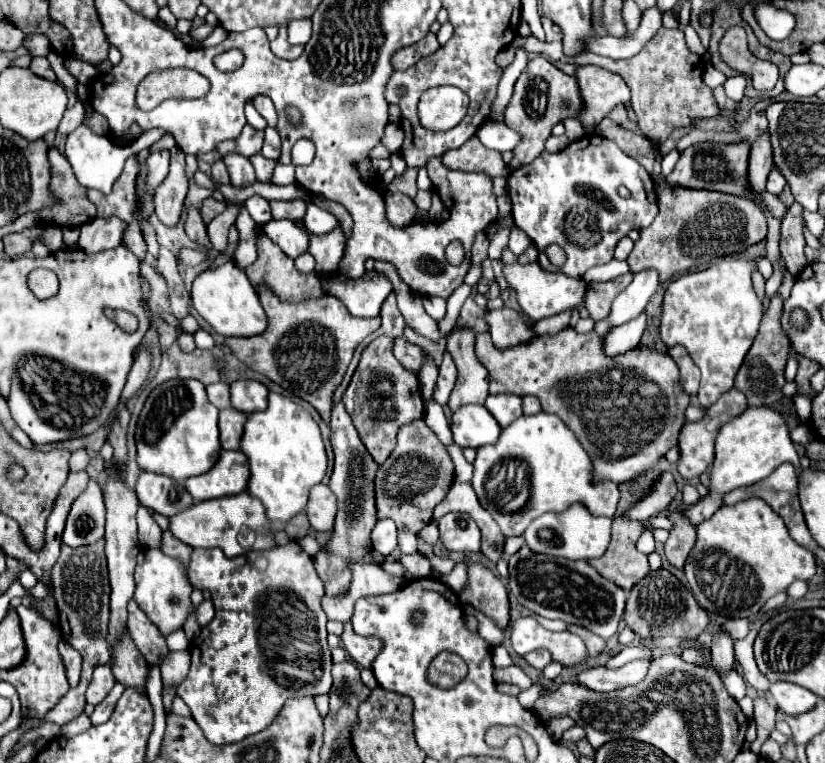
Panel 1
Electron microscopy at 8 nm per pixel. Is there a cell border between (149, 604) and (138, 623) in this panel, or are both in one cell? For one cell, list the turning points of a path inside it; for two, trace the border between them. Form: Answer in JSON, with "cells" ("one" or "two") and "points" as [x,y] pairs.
{"cells":"two","points":[[132,600],[135,600],[137,602],[139,609],[141,609],[141,611],[154,624]]}

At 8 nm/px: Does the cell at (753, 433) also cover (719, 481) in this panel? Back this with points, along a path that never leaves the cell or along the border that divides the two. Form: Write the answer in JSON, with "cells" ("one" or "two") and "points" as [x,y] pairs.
{"cells":"one","points":[[737,457]]}

